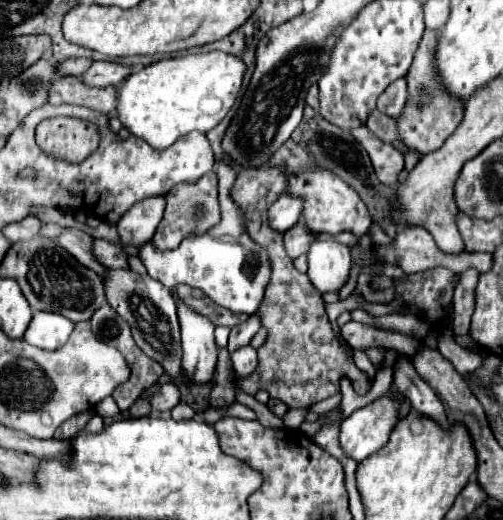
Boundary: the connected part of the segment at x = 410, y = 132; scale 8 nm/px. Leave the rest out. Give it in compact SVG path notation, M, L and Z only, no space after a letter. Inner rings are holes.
M424 31L422 43L418 45L418 51L414 55L414 63L406 75L408 101L400 117L396 119L398 137L402 139L402 143L422 155L428 155L430 151L442 147L442 143L456 131L464 117L464 105L454 103L454 99L446 99L446 91L438 87L438 75L434 75L434 47L438 45L438 35L440 31Z

